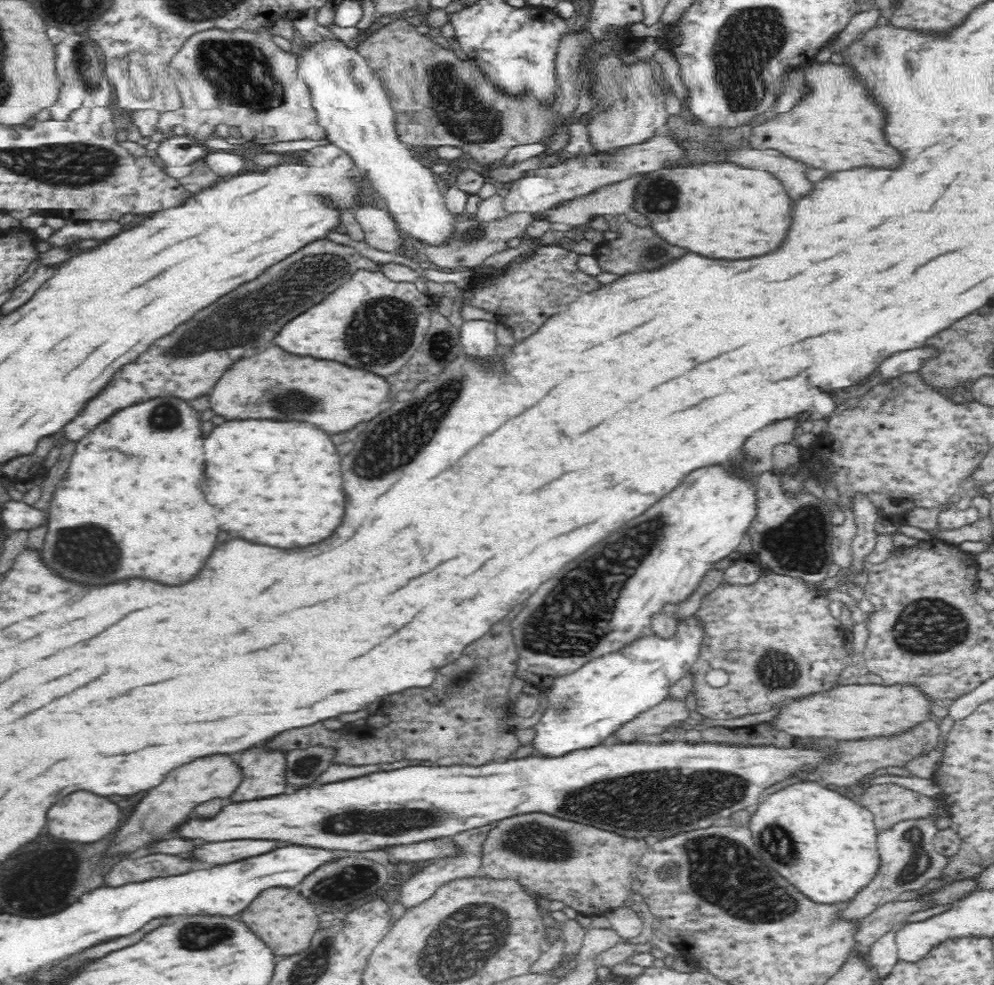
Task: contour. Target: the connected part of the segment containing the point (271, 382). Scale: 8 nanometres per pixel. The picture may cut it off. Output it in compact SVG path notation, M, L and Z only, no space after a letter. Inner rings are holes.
M272 346L262 354L242 358L210 392L210 408L226 420L302 420L320 426L328 434L352 430L364 420L380 414L380 404L388 398L390 384L372 372L344 366L312 356L292 356Z

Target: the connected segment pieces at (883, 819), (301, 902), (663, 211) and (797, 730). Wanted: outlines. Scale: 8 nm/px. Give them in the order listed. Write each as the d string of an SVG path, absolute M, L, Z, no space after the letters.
M878 784L868 790L872 794L864 794L857 801L874 816L880 831L909 819L928 817L937 808L934 798L896 784Z
M272 888L268 892L262 892L248 908L240 914L240 920L258 934L268 947L272 949L272 955L284 958L302 952L309 947L313 934L318 930L319 914L318 909L306 900L300 898L300 894L286 892L280 888Z
M710 162L698 166L682 166L661 168L659 171L649 172L648 176L638 183L632 208L648 217L651 228L665 241L688 248L706 258L724 258L724 260L742 260L764 256L776 250L788 230L790 230L790 198L772 174L740 168L738 164L730 162Z
M852 684L836 686L828 692L818 692L808 698L800 698L786 706L780 716L772 722L780 730L798 738L868 738L868 736L898 736L912 730L916 724L928 720L932 708L932 698L920 690L916 684Z

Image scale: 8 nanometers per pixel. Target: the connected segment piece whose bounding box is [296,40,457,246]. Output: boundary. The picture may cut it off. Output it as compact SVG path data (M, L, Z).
M341 40L317 42L307 49L302 47L296 59L300 63L297 75L301 76L310 87L317 121L324 128L325 136L332 144L344 150L352 159L353 166L357 170L362 170L364 178L370 180L372 188L384 200L390 219L396 221L396 226L401 232L410 234L412 238L418 238L418 244L423 242L432 246L448 244L451 236L455 234L454 223L457 216L450 212L442 192L436 185L435 171L437 169L426 167L420 160L414 158L411 147L399 139L395 109L391 106L391 100L381 80L374 76L366 59L362 58L356 49L348 47Z

